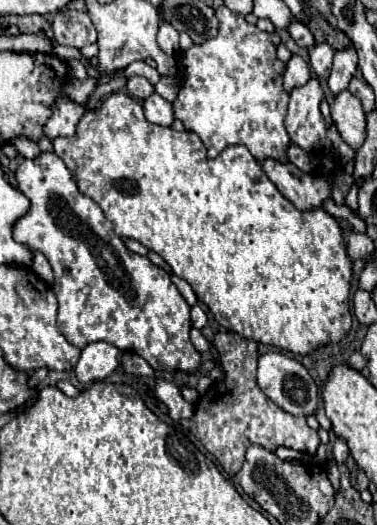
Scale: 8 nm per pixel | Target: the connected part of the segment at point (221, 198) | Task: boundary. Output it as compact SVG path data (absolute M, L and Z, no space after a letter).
M112 93L108 95L100 107L90 109L84 117L82 123L76 129L74 137L58 137L52 141L54 145L54 153L68 165L68 169L72 169L72 173L76 175L78 183L80 183L80 191L84 191L84 195L88 195L92 201L96 201L106 219L112 223L116 235L120 235L122 239L136 239L140 241L146 249L158 253L174 271L174 275L182 277L184 281L190 283L190 287L194 289L196 297L206 303L206 307L214 313L216 321L230 329L236 331L238 335L244 335L248 339L254 339L258 343L268 343L292 353L300 353L306 355L312 349L326 345L326 343L336 343L340 341L352 325L350 319L350 307L348 307L348 293L350 293L350 273L352 273L352 263L346 255L346 245L342 239L342 231L336 223L334 217L330 217L324 209L316 209L316 211L298 211L278 189L276 185L268 179L268 175L264 173L262 165L256 163L256 159L252 159L250 151L246 147L228 147L224 149L216 159L208 159L206 157L206 149L200 141L200 137L196 133L190 131L174 131L172 127L162 127L162 125L154 125L148 123L144 119L144 111L142 105L138 101L134 101L130 95L126 93Z

